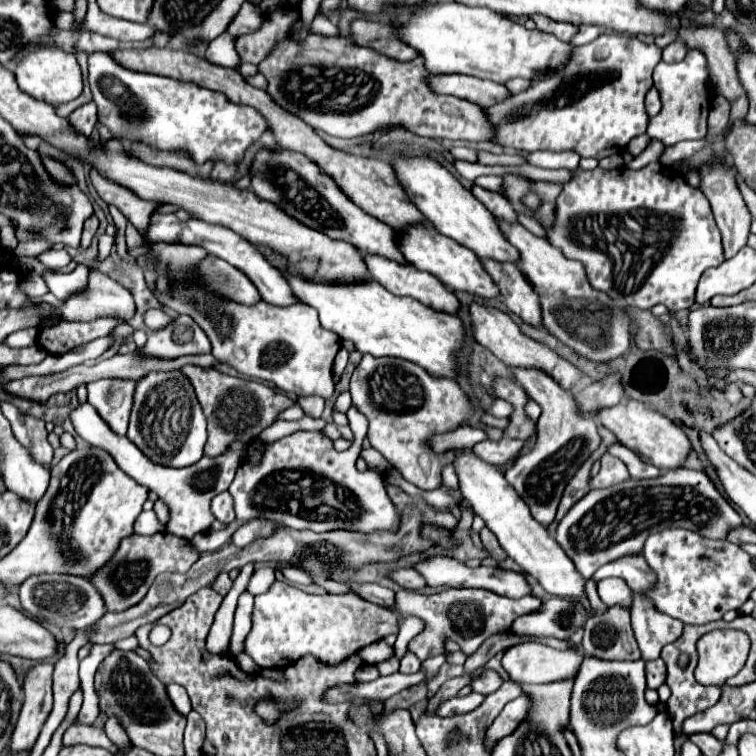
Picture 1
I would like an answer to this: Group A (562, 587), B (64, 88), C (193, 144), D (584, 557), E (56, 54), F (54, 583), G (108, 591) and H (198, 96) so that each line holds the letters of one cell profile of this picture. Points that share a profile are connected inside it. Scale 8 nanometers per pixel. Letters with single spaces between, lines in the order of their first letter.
A
B E
C H
D
F
G

